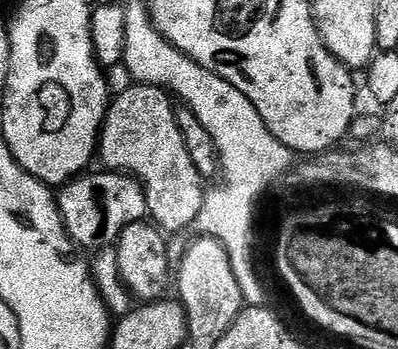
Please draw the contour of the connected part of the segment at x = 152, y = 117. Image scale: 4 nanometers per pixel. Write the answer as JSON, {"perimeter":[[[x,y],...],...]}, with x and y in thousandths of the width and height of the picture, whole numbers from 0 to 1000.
{"perimeter":[[[334,244],[324,264],[304,264],[276,284],[244,421],[246,461],[259,461],[271,490],[324,499],[359,530],[377,633],[422,673],[487,645],[515,553],[515,513],[497,499],[495,476],[475,447],[440,341],[440,312],[432,272],[420,261],[394,246]]]}

